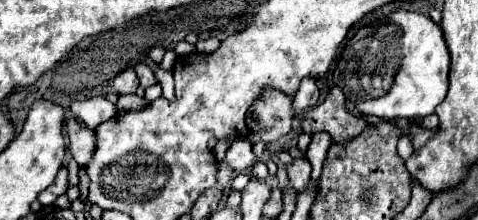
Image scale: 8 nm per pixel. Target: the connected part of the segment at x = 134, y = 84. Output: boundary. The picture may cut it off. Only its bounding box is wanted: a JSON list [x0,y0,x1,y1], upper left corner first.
[114,67,138,95]

